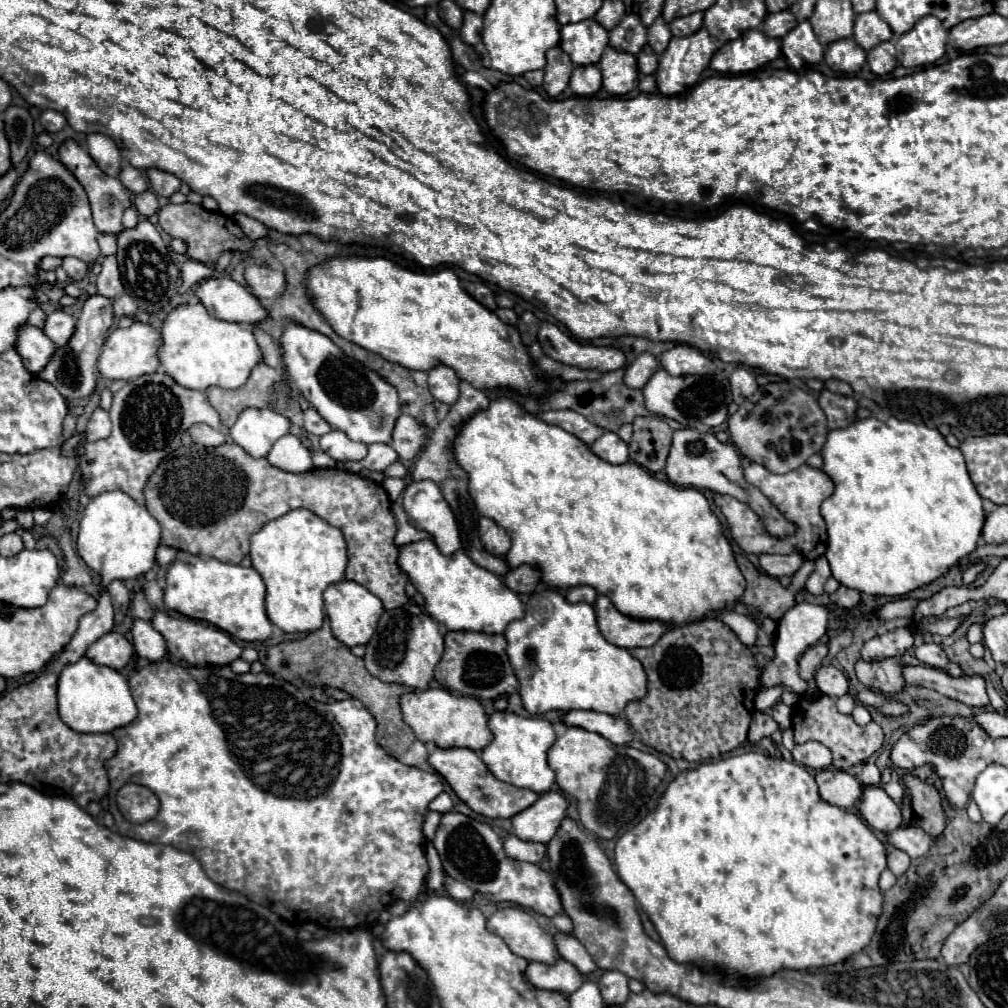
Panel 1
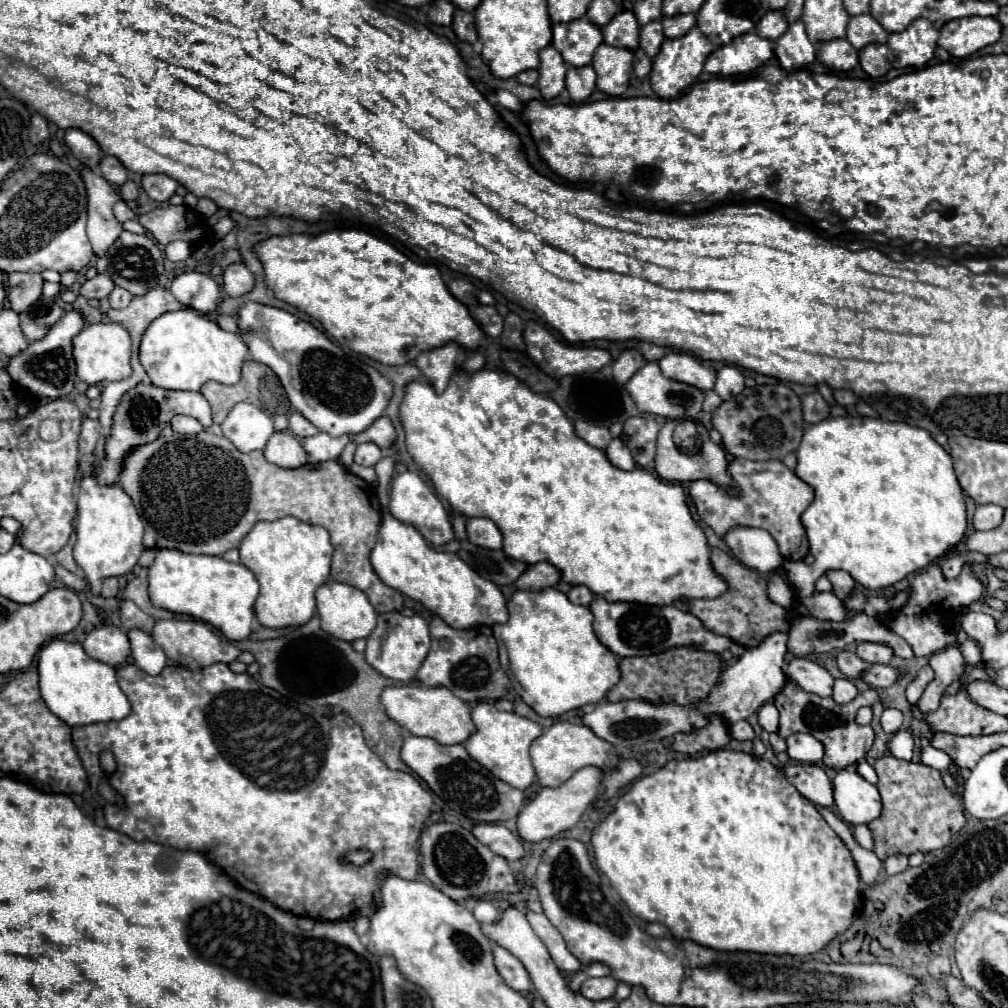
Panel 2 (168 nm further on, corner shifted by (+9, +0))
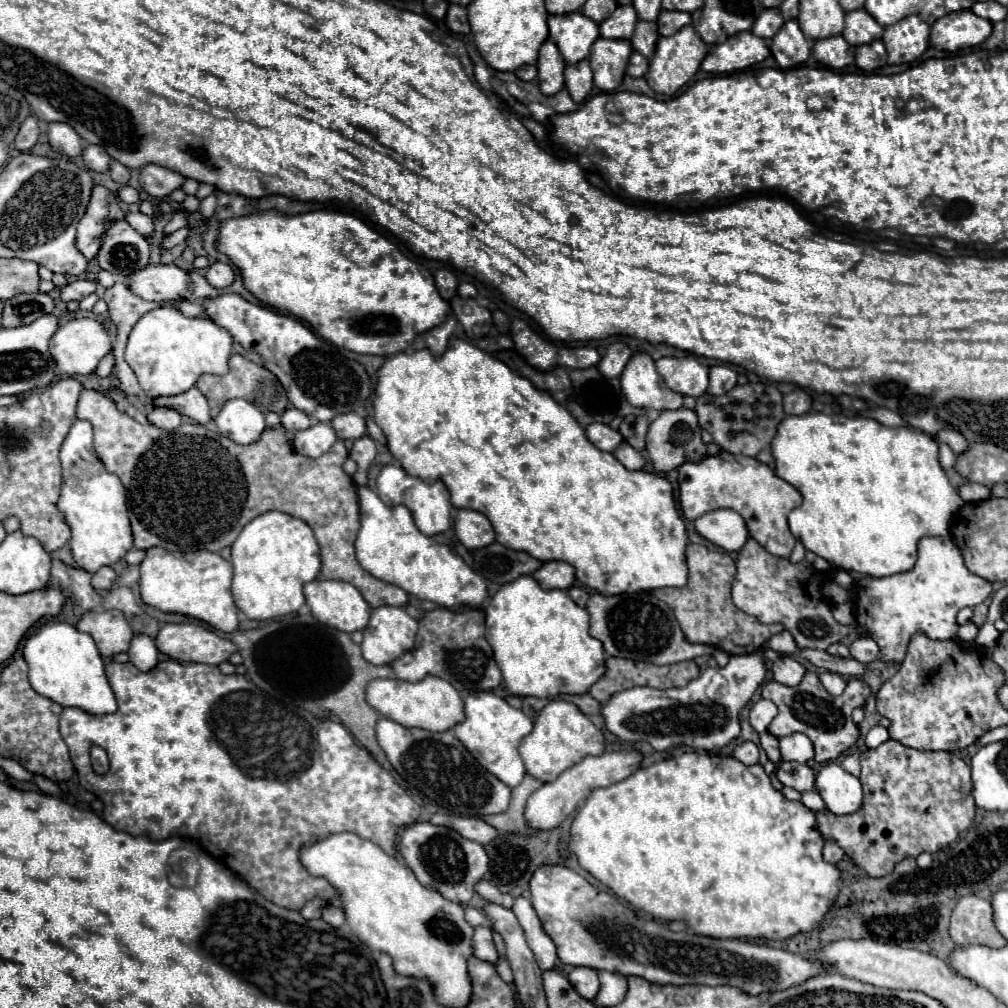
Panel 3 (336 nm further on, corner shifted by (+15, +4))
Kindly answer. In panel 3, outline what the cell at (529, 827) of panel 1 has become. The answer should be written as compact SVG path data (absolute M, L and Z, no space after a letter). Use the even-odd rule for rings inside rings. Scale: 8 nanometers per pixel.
M612 750L600 756L586 756L578 764L564 770L554 782L546 782L540 790L536 790L536 794L532 794L532 798L528 798L526 802L524 816L528 818L528 824L534 830L550 830L552 826L558 826L566 816L570 816L576 810L576 806L584 802L584 798L588 798L588 794L594 788L602 788L626 780L634 770L640 768L640 764L642 764L642 754L636 750Z

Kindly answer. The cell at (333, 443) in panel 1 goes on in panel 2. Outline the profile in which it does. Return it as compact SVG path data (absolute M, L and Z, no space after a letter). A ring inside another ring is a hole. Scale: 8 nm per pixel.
M320 432L320 434L304 440L304 450L308 454L308 462L318 464L318 462L326 462L326 460L336 460L348 442L350 442L350 436L334 438L326 432Z

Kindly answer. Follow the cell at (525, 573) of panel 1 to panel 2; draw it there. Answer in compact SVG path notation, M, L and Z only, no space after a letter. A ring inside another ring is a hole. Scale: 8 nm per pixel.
M538 562L532 564L516 582L514 586L518 590L542 590L546 586L554 586L560 580L560 572L548 564L548 562Z

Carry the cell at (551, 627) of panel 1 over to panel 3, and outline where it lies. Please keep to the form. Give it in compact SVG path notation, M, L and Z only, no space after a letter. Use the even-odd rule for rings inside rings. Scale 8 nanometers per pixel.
M520 576L516 578L516 582L508 582L504 584L488 602L486 606L486 638L494 650L494 658L498 662L498 666L502 666L502 678L504 684L508 688L510 694L516 696L538 696L538 698L550 698L550 696L560 696L560 694L584 694L590 690L590 686L596 682L596 678L600 678L600 674L604 674L604 648L602 642L592 638L588 634L588 612L580 606L576 606L572 602L572 598L568 598L568 594L564 590L542 590L540 584L532 578L532 576Z

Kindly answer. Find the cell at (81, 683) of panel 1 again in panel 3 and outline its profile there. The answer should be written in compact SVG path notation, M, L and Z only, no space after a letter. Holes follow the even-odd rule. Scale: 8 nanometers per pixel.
M46 622L32 636L26 638L24 658L28 662L28 678L32 688L58 702L60 706L74 706L90 714L116 712L116 698L104 674L104 662L90 634L80 632L66 622Z

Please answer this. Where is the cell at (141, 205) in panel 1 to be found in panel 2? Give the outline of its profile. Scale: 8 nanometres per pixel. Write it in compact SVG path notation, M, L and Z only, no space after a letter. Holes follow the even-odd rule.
M128 180L126 184L122 184L120 194L122 194L122 200L124 200L124 202L136 202L136 200L138 200L138 196L140 196L138 186L136 186L132 180Z

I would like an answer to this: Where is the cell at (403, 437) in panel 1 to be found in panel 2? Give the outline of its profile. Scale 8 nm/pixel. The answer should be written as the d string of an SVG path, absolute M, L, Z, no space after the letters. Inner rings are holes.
M382 416L382 418L378 418L378 420L370 426L370 430L364 430L362 434L352 436L352 440L354 440L356 444L374 442L374 444L380 446L380 448L390 448L390 446L394 446L394 442L396 442L396 428L394 428L394 424L392 424L392 420L390 420L388 416Z

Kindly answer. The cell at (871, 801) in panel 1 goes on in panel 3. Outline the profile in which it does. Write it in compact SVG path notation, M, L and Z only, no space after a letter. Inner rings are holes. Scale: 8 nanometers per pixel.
M824 764L816 774L816 792L822 796L826 808L834 814L852 814L860 808L862 786L860 780L848 774L840 764Z

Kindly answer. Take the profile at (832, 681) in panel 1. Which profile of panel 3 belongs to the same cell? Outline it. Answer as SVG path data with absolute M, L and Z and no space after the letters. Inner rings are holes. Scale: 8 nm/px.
M780 656L772 664L774 682L784 684L784 686L798 686L802 676L804 676L804 672L806 672L806 668L792 656Z

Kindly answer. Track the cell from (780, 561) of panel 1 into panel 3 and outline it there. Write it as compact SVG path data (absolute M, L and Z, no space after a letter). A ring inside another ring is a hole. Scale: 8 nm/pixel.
M712 510L694 520L696 532L726 552L738 552L748 540L748 528L734 510Z

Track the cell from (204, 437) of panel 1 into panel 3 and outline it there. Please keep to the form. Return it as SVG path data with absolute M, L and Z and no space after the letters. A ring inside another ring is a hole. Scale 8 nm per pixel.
M154 406L148 410L146 414L148 422L158 426L158 428L164 428L164 430L172 430L176 426L182 424L182 416L176 412L176 410L170 410L170 408L160 408L160 406Z

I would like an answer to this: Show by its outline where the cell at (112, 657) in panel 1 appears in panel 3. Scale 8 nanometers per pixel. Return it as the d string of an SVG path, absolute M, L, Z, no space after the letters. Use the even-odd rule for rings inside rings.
M102 610L102 612L86 612L76 624L78 630L88 632L100 654L110 658L120 652L128 652L134 632L126 622L120 610Z

